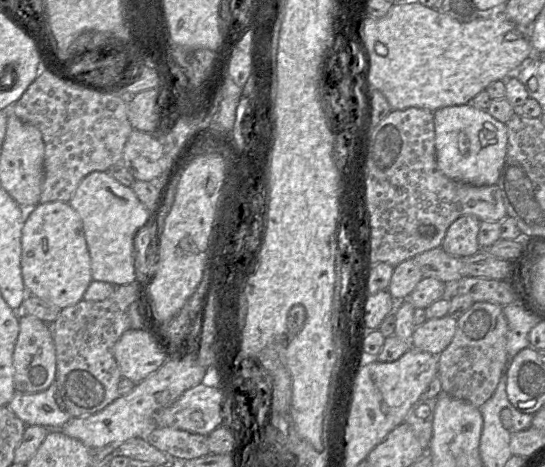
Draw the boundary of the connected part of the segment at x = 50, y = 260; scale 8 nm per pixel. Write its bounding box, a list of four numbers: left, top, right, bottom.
[21,201,93,309]

